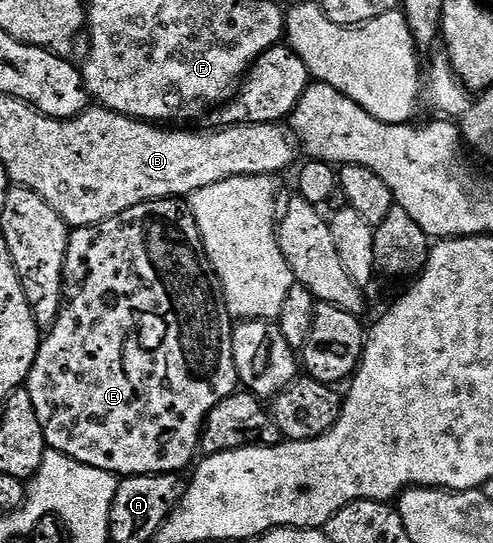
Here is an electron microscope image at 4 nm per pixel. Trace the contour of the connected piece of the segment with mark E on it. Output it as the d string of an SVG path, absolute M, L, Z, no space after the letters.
M178 198L149 200L99 224L71 231L62 275L62 307L59 308L58 315L53 317L48 331L50 333L47 336L45 333L41 337L36 362L24 385L25 391L32 398L32 406L36 406L36 418L40 422L47 449L59 451L86 466L113 472L118 478L185 473L185 468L189 469L199 455L202 427L206 424L208 414L220 402L224 402L224 398L240 388L232 346L234 324L230 311L226 309L226 302L222 299L222 283L214 273L214 267L204 250L196 218Z

